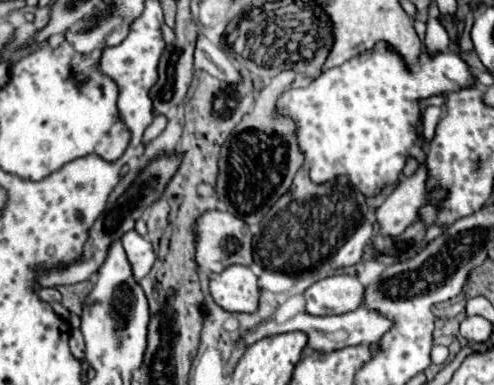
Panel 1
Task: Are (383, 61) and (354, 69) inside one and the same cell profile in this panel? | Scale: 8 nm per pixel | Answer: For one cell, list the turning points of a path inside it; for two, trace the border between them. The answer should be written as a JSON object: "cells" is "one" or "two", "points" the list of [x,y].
{"cells":"one","points":[[374,69],[364,65]]}

